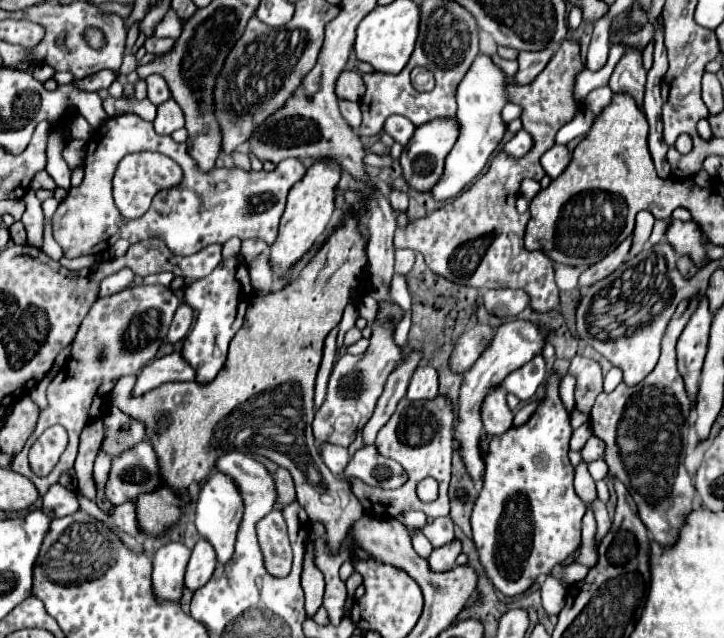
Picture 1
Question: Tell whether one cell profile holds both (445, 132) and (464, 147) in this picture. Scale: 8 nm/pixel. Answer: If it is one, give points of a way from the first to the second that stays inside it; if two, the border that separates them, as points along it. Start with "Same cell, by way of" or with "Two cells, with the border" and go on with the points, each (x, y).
Two cells, with the border (446, 158), (452, 147), (454, 147), (454, 143), (456, 143), (457, 136), (459, 135), (459, 126), (457, 126), (457, 119), (455, 118)

